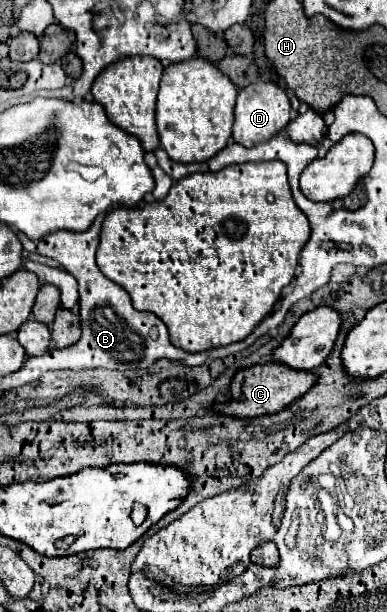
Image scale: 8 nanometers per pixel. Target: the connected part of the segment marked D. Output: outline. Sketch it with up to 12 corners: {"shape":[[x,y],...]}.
{"shape":[[257,81],[239,91],[233,139],[269,141],[291,119],[287,93]]}

